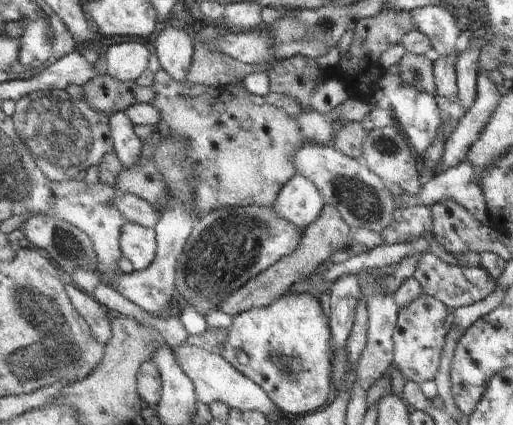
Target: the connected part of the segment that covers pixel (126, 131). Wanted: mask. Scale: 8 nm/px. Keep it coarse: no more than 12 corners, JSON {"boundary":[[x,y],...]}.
{"boundary":[[126,111],[110,115],[115,152],[135,168],[144,141]]}

